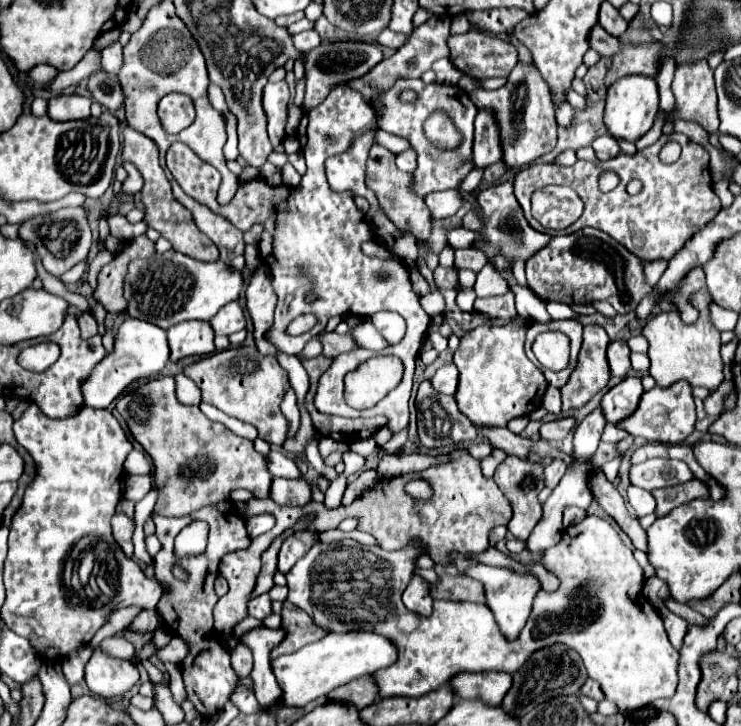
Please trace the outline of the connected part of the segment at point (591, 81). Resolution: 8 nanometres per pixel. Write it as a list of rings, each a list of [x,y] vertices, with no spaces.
[[[603,57],[597,65],[589,67],[585,75],[585,85],[589,91],[587,97],[587,109],[585,111],[575,111],[575,121],[571,129],[561,129],[559,127],[559,139],[557,147],[553,153],[545,155],[543,161],[551,161],[555,155],[559,155],[565,149],[581,149],[591,145],[599,135],[607,133],[607,127],[603,123],[603,109],[605,109],[605,97],[607,97],[607,87],[603,79],[610,67],[611,59]]]

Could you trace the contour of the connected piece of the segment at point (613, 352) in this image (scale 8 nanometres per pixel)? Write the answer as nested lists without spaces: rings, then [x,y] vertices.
[[[615,341],[607,347],[607,361],[609,361],[609,369],[611,375],[615,377],[625,377],[627,371],[631,369],[631,361],[629,361],[629,347],[625,341]]]

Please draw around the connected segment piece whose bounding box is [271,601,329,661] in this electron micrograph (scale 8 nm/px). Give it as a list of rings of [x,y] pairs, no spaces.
[[[289,601],[283,603],[281,619],[283,619],[281,629],[285,631],[285,639],[271,651],[271,661],[285,653],[295,653],[303,645],[315,643],[329,633],[329,629],[323,629],[321,625],[317,625],[303,609],[293,607]]]

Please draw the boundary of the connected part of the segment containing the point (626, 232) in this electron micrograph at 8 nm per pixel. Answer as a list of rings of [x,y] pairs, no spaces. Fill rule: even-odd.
[[[673,133],[671,139],[677,139],[677,143],[683,147],[681,159],[679,159],[677,163],[673,163],[673,165],[663,165],[663,163],[659,161],[659,151],[661,151],[661,147],[667,143],[667,137],[661,137],[657,143],[653,143],[651,147],[645,147],[643,151],[637,151],[635,155],[623,155],[623,153],[619,153],[617,157],[607,159],[607,161],[595,161],[595,163],[591,163],[591,161],[577,161],[577,163],[571,165],[571,167],[557,167],[557,165],[542,163],[518,172],[514,181],[514,193],[515,196],[517,195],[517,200],[525,213],[525,219],[529,221],[529,225],[531,225],[535,231],[549,233],[551,236],[571,234],[584,227],[601,229],[603,233],[607,233],[609,237],[613,237],[617,243],[621,243],[625,249],[629,249],[633,255],[637,255],[643,263],[659,261],[659,259],[671,261],[671,259],[675,257],[675,253],[677,253],[697,231],[701,231],[701,229],[719,213],[719,209],[721,209],[721,201],[719,201],[719,197],[715,195],[715,191],[713,191],[713,182],[711,175],[709,175],[709,153],[707,153],[699,143],[693,143],[691,139],[687,139],[687,137],[681,135],[681,133]],[[605,169],[613,169],[613,171],[617,171],[619,177],[621,177],[619,187],[617,187],[615,191],[611,191],[611,193],[601,193],[599,187],[597,187],[597,179],[599,179],[599,175],[601,175]],[[533,175],[539,175],[539,177],[537,177],[539,178],[539,187],[557,185],[557,183],[559,183],[559,185],[573,187],[573,189],[579,193],[579,197],[583,199],[585,206],[581,217],[567,229],[555,231],[543,228],[539,221],[531,217],[531,199],[522,199],[521,196],[527,195],[519,195],[519,190],[521,191],[522,188],[528,189],[528,184],[530,187],[530,183],[524,182],[523,178],[533,178],[532,180],[534,180],[535,177],[526,177]],[[631,179],[639,179],[639,181],[643,183],[643,191],[641,191],[639,195],[635,195],[635,197],[631,197],[631,195],[625,191],[625,185],[627,185]]]

